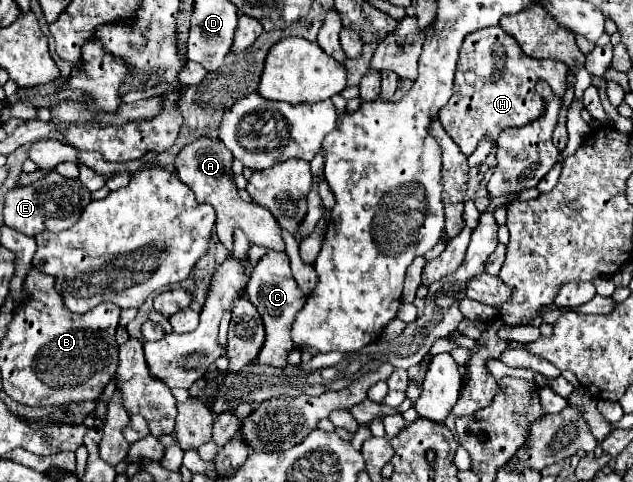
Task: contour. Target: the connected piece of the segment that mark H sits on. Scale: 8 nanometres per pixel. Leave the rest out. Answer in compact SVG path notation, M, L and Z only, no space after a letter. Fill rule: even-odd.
M487 27L487 29L479 29L475 33L469 33L467 39L463 41L461 49L459 49L459 61L457 61L457 71L455 71L455 89L453 89L453 97L451 101L439 111L439 121L445 127L447 135L459 145L459 149L465 155L471 155L477 149L479 139L483 139L485 135L489 135L491 139L497 139L497 135L507 129L507 127L523 127L529 121L533 121L535 117L539 117L539 113L543 113L543 99L537 95L535 85L537 81L547 81L551 85L551 89L555 93L565 95L567 91L567 65L553 61L553 59L533 59L527 57L521 49L519 43L505 33L501 27Z

